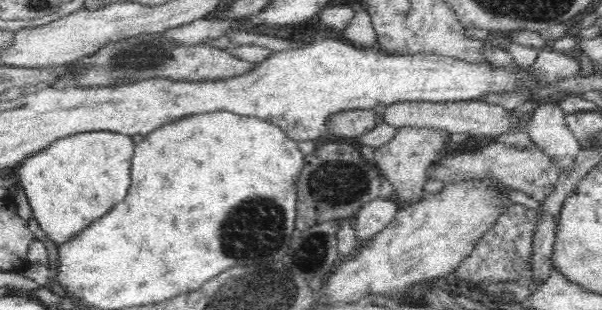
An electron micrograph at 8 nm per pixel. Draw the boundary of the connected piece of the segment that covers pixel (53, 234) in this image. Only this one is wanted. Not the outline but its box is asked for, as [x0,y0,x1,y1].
[18,131,136,248]

